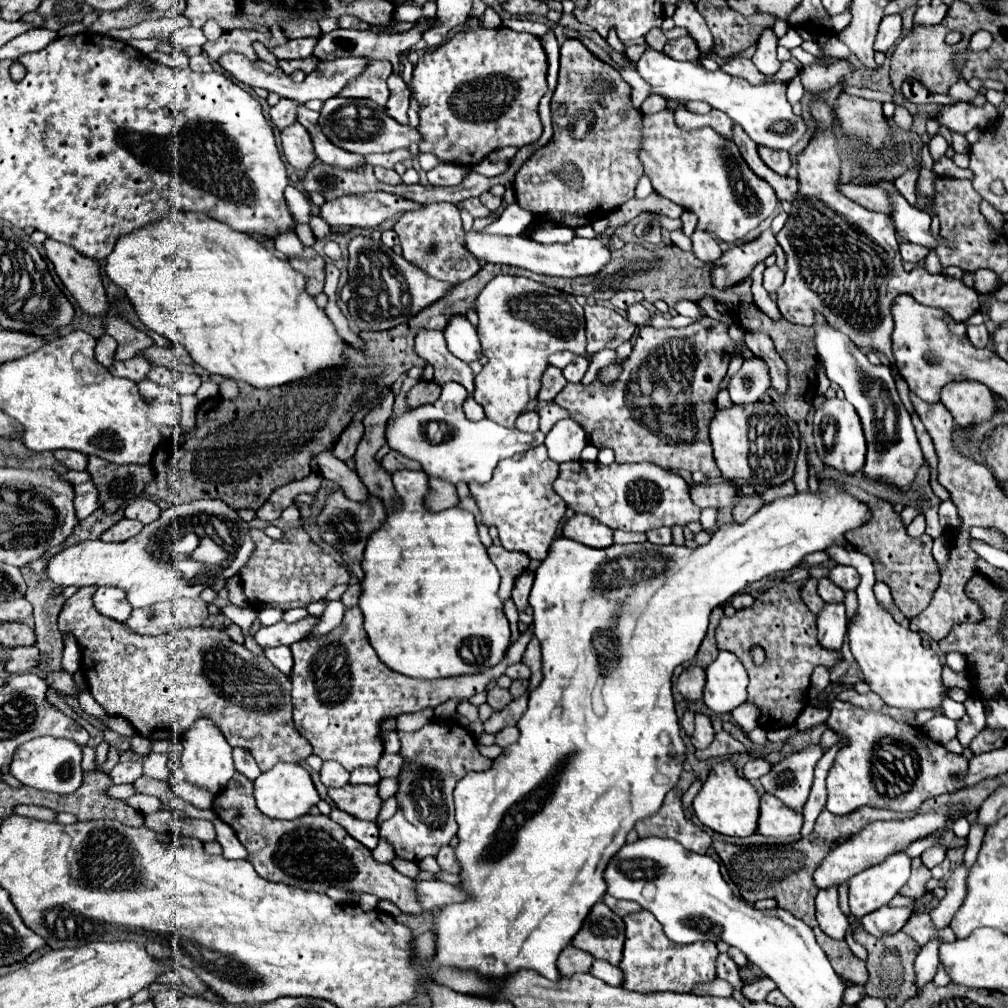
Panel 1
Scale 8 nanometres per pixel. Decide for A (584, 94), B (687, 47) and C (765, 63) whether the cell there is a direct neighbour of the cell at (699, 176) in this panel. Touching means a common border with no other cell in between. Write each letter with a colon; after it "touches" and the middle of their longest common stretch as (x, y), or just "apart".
A: touches (641, 144)
B: apart
C: apart

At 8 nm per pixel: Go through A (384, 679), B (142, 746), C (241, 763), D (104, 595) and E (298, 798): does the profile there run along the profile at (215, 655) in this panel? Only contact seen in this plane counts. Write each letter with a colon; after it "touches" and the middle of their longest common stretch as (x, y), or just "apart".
A: touches (292, 717)
B: touches (143, 736)
C: touches (251, 755)
D: touches (100, 613)
E: touches (278, 763)

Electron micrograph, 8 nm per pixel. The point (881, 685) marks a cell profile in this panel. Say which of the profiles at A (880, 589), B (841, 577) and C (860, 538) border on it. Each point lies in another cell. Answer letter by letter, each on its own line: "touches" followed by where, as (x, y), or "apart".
A: touches (878, 600)
B: touches (854, 569)
C: touches (871, 561)

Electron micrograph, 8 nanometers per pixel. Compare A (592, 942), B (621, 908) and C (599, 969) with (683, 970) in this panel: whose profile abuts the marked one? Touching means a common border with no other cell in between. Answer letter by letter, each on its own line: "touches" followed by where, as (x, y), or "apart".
A: touches (624, 941)
B: touches (632, 913)
C: touches (622, 972)

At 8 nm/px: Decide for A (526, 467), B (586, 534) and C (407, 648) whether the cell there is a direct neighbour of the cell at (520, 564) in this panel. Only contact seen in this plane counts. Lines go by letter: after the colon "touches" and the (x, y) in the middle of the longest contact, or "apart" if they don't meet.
A: touches (516, 551)
B: apart
C: touches (497, 571)

